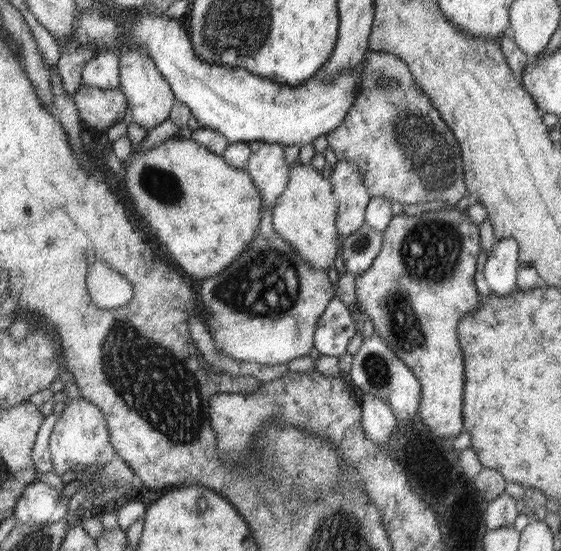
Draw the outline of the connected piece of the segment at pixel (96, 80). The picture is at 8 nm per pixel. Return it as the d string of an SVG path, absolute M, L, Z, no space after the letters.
M103 49L81 68L81 83L99 89L120 89L120 65L116 49Z

